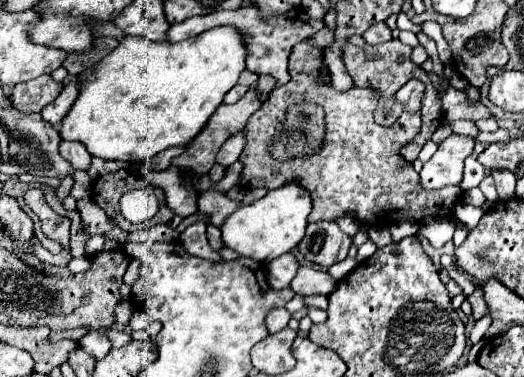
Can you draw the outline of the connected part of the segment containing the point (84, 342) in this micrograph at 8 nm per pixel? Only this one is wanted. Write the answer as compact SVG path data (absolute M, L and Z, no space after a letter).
M97 329L97 331L93 331L93 333L87 333L87 335L79 341L79 345L81 345L81 349L85 349L95 361L101 361L101 359L109 353L109 349L111 349L111 343L109 343L109 339L105 337L103 329Z

